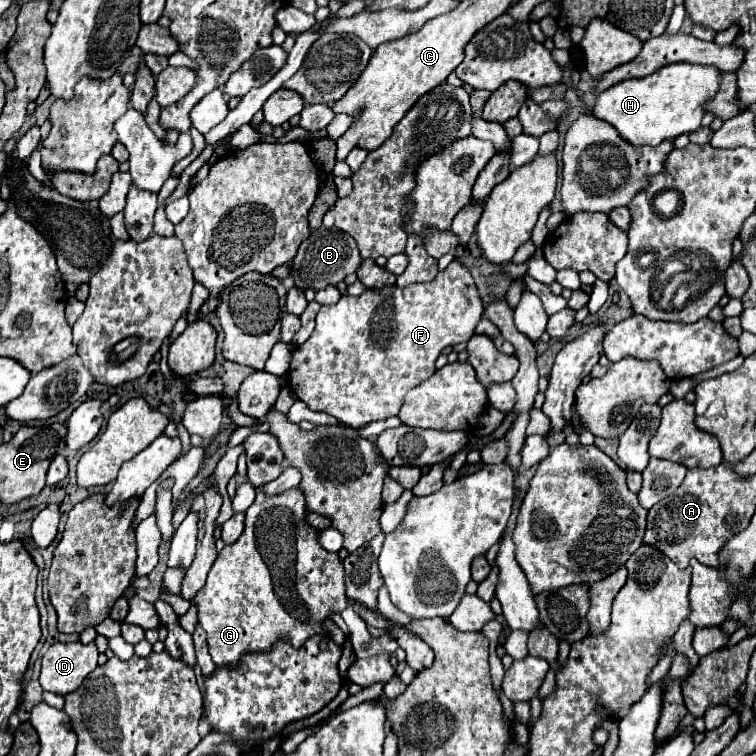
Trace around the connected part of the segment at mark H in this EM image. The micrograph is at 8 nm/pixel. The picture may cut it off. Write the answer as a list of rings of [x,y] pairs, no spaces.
[[[688,62],[668,64],[646,78],[632,78],[604,90],[592,108],[592,116],[614,126],[616,132],[636,148],[658,146],[664,140],[698,130],[704,116],[704,102],[718,92],[718,82],[720,72],[714,66]]]

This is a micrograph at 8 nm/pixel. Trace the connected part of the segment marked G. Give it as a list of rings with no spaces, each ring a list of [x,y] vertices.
[[[262,486],[256,488],[256,500],[246,510],[242,536],[234,544],[224,546],[208,574],[206,586],[192,602],[196,604],[198,622],[206,632],[210,656],[216,666],[234,666],[242,654],[268,650],[278,638],[286,638],[292,646],[300,646],[314,634],[332,636],[324,622],[348,606],[344,594],[344,566],[338,554],[320,546],[318,532],[306,522],[306,504],[300,488],[290,488],[276,496],[264,494]]]

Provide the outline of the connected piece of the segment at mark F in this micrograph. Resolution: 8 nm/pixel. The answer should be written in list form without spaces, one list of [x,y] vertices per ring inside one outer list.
[[[456,260],[444,272],[440,272],[432,282],[426,282],[426,284],[412,284],[412,286],[406,286],[406,288],[388,286],[388,288],[382,288],[382,290],[366,290],[362,296],[342,296],[338,304],[320,308],[320,312],[316,316],[316,328],[314,328],[312,336],[302,346],[298,346],[294,350],[292,364],[290,364],[290,370],[288,370],[288,386],[296,394],[296,398],[302,400],[310,410],[326,412],[326,414],[334,416],[336,420],[340,420],[344,426],[350,426],[350,428],[364,428],[370,422],[384,420],[384,418],[390,418],[390,416],[398,416],[398,410],[402,408],[408,390],[412,390],[414,386],[420,386],[420,382],[424,382],[426,378],[430,378],[436,372],[434,362],[446,346],[456,346],[460,342],[468,342],[474,336],[474,328],[476,328],[480,318],[482,318],[482,302],[480,302],[476,286],[474,286],[474,280],[470,276],[470,270],[464,268]]]

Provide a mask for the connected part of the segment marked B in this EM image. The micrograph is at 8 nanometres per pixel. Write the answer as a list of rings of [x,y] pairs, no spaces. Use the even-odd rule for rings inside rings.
[[[318,228],[318,230],[310,232],[310,236],[298,246],[298,252],[290,266],[290,276],[294,280],[294,286],[300,288],[302,292],[306,292],[306,290],[318,292],[330,284],[336,286],[348,274],[354,274],[358,270],[360,262],[362,262],[362,258],[358,254],[358,246],[356,246],[354,238],[344,234],[342,230]]]

